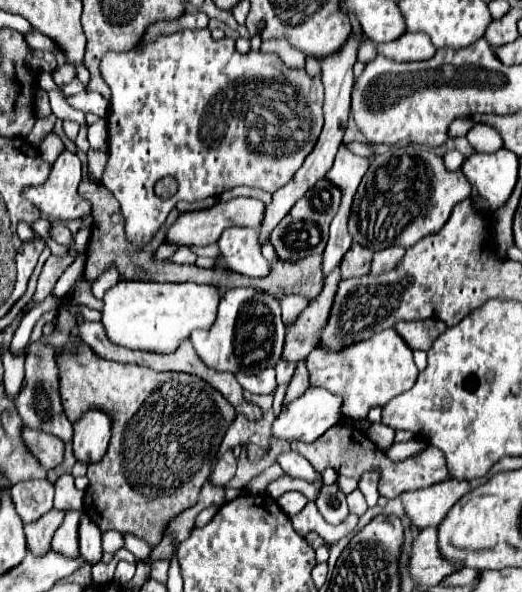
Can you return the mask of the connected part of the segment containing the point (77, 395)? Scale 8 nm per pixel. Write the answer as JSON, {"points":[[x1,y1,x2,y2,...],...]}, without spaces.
{"points":[[84,344,74,354,64,350,58,362,62,406,70,422,76,422,92,408,108,412,112,418,112,438,106,456,96,464,88,464,90,484,84,492,84,512,98,522,100,530,112,528,118,532,130,532,136,538,146,540,150,546,156,546,162,540,168,520,198,502,200,488,210,476,222,438,236,418,234,408,218,390,198,376,182,372,152,372,138,364,104,360,96,356,92,348,84,348]]}

